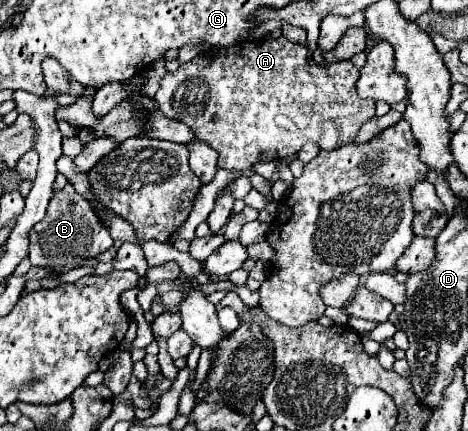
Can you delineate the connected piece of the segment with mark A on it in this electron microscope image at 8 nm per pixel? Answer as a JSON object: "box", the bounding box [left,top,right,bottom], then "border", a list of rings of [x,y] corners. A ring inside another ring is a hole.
{"box":[154,36,374,170],"border":[[[284,36],[276,40],[246,40],[228,48],[208,48],[192,62],[180,64],[176,72],[162,78],[154,102],[166,118],[186,124],[196,138],[214,148],[220,168],[248,170],[260,160],[294,156],[306,142],[316,144],[320,150],[352,144],[360,126],[374,116],[374,102],[356,94],[354,84],[358,76],[358,68],[350,60],[318,66],[308,58],[308,46],[290,42]]]}

